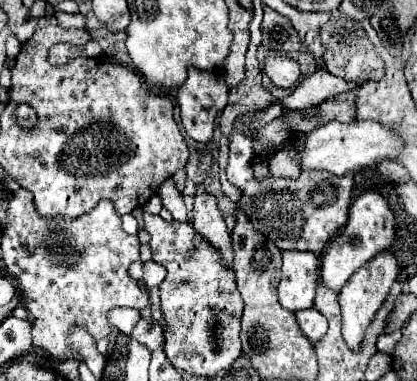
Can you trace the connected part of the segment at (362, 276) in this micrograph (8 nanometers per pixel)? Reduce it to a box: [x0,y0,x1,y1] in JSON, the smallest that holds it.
[339,251,399,351]

